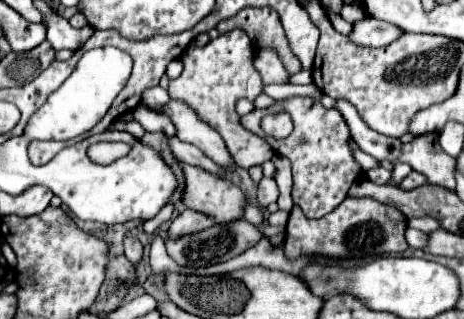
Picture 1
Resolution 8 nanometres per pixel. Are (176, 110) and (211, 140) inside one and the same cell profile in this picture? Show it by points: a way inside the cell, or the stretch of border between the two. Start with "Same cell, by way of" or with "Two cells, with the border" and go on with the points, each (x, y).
Same cell, by way of (191, 128)

